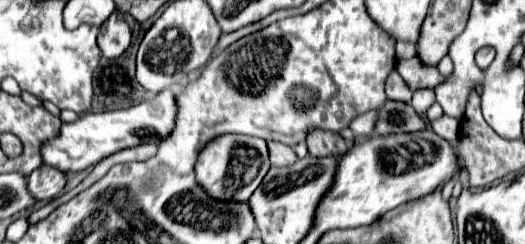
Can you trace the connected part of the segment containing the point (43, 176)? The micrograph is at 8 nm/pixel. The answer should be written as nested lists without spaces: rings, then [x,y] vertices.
[[[41,166],[29,174],[29,192],[37,200],[51,200],[57,194],[63,192],[65,188],[65,172],[51,168],[51,166]]]

